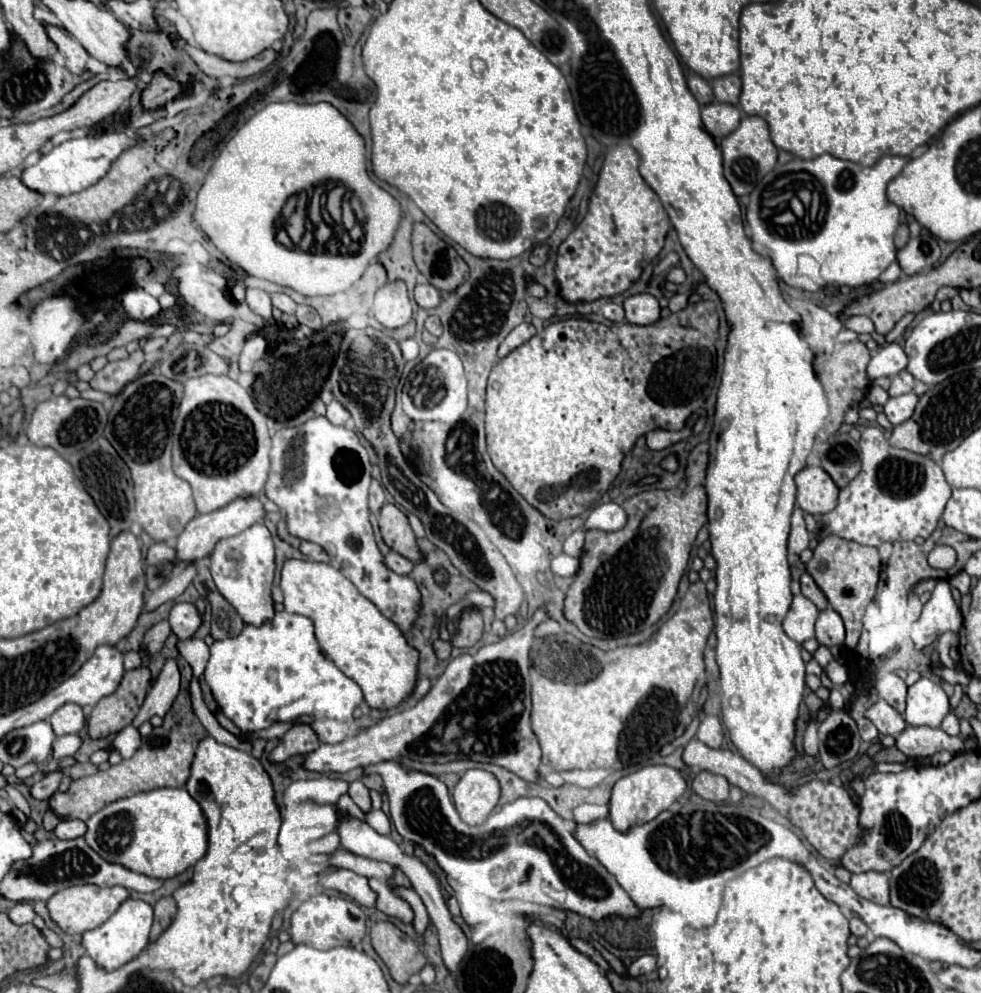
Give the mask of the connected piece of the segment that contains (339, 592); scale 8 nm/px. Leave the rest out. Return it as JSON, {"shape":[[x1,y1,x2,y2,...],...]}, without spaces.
{"shape":[[288,558,282,566,280,588,286,612,302,614,314,622,316,640,322,650,362,688,370,708,388,710,402,704,412,694,418,652,408,644,398,626,364,598,340,570,324,562]]}

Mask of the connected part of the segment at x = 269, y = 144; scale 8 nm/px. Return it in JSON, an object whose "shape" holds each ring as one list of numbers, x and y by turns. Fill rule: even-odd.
{"shape":[[274,102,264,110,254,114,226,144,216,162,212,164,196,200,194,220,206,232,210,242,238,268,242,268,248,276,264,278,282,286,288,286,304,296,328,296,348,290,364,270,378,258,380,252,388,250,394,232,400,222,400,204,394,196,382,190,370,176,366,168,366,148,364,138,354,130,354,126,342,116,338,108,330,102,316,104,298,104,298,102],[334,180,342,182,354,196,362,202,366,220,364,220,364,240,358,254,352,256,334,256,334,254,308,254,302,250,290,250,276,240,276,218,280,216,288,196,303,190]]}

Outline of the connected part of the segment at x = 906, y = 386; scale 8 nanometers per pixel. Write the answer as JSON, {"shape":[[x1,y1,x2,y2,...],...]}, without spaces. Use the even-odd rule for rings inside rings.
{"shape":[[904,370,904,372,896,374,896,378,892,378,892,384,888,388,888,394,890,396,900,396,900,394,912,392,912,386,914,386,914,378,912,378,912,374,908,374]]}

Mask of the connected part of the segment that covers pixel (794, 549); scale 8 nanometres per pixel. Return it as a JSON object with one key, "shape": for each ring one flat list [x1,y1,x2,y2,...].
{"shape":[[796,506,792,520,790,520,790,536,788,536,788,562,790,564,798,562,798,556,802,550,808,548,808,542,810,542,810,534,804,524,804,512]]}

